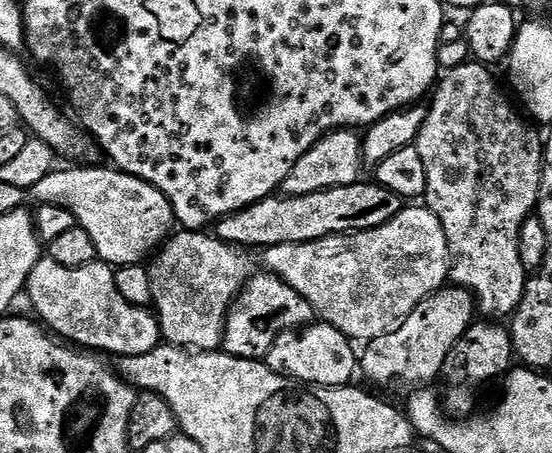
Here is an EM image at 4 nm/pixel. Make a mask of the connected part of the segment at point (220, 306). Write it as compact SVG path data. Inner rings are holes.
M183 229L178 233L180 235L172 234L158 248L147 267L153 285L151 302L159 321L159 334L172 347L196 353L213 351L223 342L229 304L241 287L239 267L231 256L232 248L219 242L214 234L199 229Z

